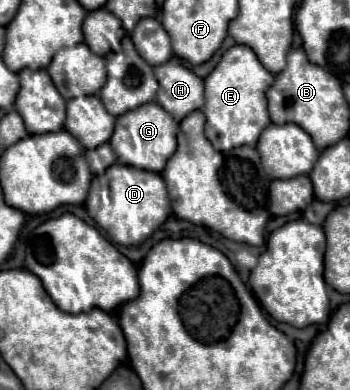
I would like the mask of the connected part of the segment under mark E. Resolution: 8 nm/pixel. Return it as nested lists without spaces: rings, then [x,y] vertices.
[[[234,44],[222,54],[216,68],[204,78],[206,104],[202,112],[206,114],[206,138],[220,152],[228,152],[236,146],[256,146],[256,138],[270,124],[266,90],[274,82],[274,76],[262,66],[252,48]]]

